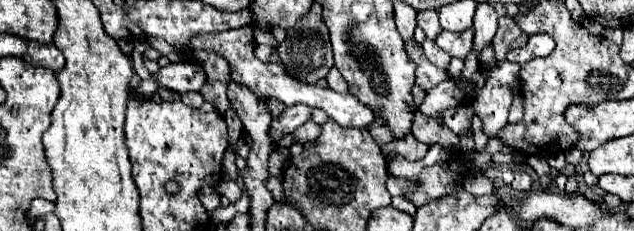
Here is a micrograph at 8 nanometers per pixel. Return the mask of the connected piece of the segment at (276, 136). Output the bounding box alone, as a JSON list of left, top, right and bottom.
[271,105,311,141]

